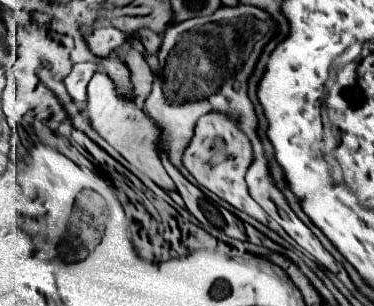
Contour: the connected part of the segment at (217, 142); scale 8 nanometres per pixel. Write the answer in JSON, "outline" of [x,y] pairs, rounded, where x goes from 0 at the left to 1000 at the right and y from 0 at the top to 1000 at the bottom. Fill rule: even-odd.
{"outline":[[[561,366],[529,392],[519,451],[513,451],[508,477],[497,484],[487,529],[535,608],[567,621],[578,641],[588,641],[594,654],[620,667],[631,686],[658,693],[663,706],[695,719],[701,732],[711,732],[749,771],[770,778],[770,765],[738,732],[738,719],[722,719],[722,706],[711,706],[711,693],[701,680],[690,680],[690,667],[679,667],[679,654],[668,654],[652,569],[658,569],[663,542],[674,536],[674,510],[679,510],[674,471],[663,458],[663,444],[636,418],[636,392],[620,379],[604,379],[594,366]]]}

